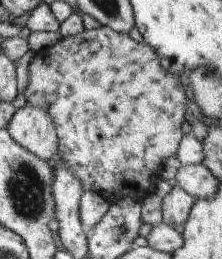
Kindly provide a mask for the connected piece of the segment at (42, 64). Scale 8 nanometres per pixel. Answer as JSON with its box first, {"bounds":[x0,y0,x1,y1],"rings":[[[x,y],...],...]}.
{"bounds":[24,26,187,203],"rings":[[[105,26],[98,27],[98,29],[84,29],[78,35],[64,37],[58,43],[34,52],[32,61],[28,63],[28,85],[24,89],[24,99],[34,107],[42,107],[50,115],[57,136],[57,155],[60,155],[62,163],[74,173],[74,177],[80,179],[84,190],[100,192],[110,202],[116,202],[118,199],[126,197],[141,203],[145,197],[153,195],[153,192],[156,191],[156,183],[161,181],[164,163],[168,163],[168,157],[177,153],[183,135],[181,126],[182,122],[185,121],[184,115],[187,107],[184,88],[178,76],[172,75],[168,69],[160,65],[158,55],[145,42],[135,42],[128,35],[116,33]]]}

